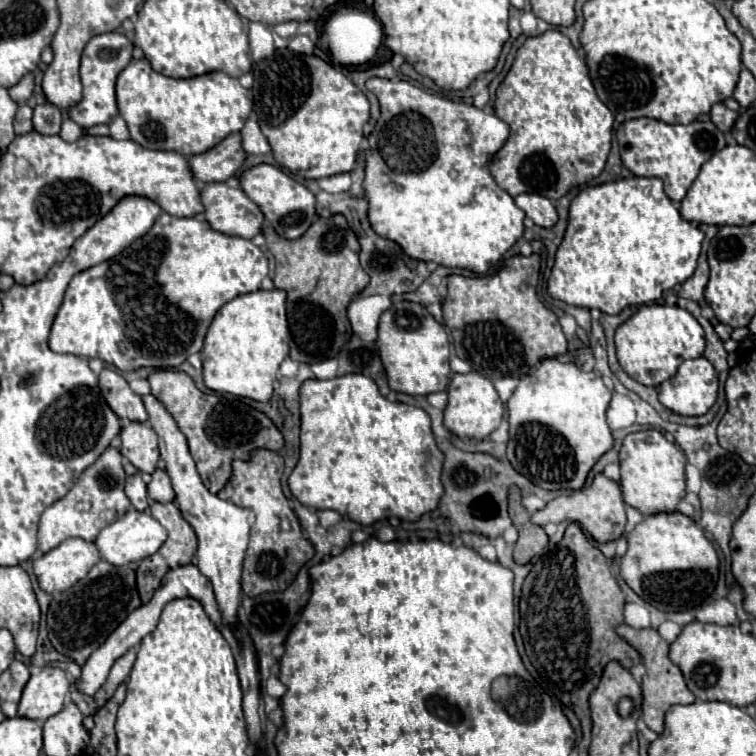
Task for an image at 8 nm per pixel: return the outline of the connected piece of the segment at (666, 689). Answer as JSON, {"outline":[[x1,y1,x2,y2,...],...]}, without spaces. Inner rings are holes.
{"outline":[[621,624,621,626,617,628,617,634,619,634,625,642,629,642,629,644,641,654,643,666,645,666,645,670,647,670,647,674,645,674,643,680,641,680,641,690,643,690,643,720,645,720,645,724,647,724,651,730,655,730,657,734,661,734,661,732,663,732,663,716,665,716,665,712,669,710,669,706,673,706,673,704,691,704,691,702,695,702,695,696,687,690,679,666,675,666,675,664,667,658,669,644,657,634,657,630,653,630,653,628,635,630,635,628,627,626,627,624]]}

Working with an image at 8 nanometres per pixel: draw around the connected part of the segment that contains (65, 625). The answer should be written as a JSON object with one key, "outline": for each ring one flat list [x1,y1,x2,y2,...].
{"outline":[[99,560,89,570,89,574,75,586,65,592,53,594,47,612,47,630,49,640,57,652,73,658,79,666,83,666,89,654,95,652,135,608,141,606,139,592,135,586,135,570,135,562,127,566,111,566,109,562]]}

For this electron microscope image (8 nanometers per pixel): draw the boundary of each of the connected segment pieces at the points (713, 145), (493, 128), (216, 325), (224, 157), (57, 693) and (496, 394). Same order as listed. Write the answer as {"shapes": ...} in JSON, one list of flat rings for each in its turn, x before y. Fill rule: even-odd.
{"shapes":[[[653,118,627,120,617,128,617,142,623,166,635,176,655,176,665,184,665,194,673,202,681,202,689,186,697,178,701,166,719,150,725,148,725,134,713,122,665,124]],[[371,78,367,80,367,88,379,98,379,106,381,106,381,118,377,120,377,126,375,126,375,142,371,142,371,148,365,152,365,182,363,182,363,188,365,188,365,194,367,194,367,200,369,200,369,222,371,222,371,228,383,236,383,238,389,238,393,242,397,242,403,252,415,260,433,260,437,264,443,264,443,266,449,266,449,268,465,268,465,270,471,270,471,272,477,272,477,274,483,274,489,270,489,266,497,264,503,254,517,242,517,238,523,234,523,210,519,210,513,202,513,198,501,190,495,180,491,178,489,174,489,156,493,156,507,140,509,136,509,126,499,120,497,116,493,114,485,114,483,110,471,106,471,104,465,104,465,102,451,102,451,100,445,100,441,96,435,96,435,94,429,94,429,92,423,92,421,88,405,82,405,80,387,80,387,78]],[[257,290,227,302,213,318,201,350,205,386,257,402,269,402,279,364,290,358,291,334,285,314,283,290]],[[229,134,223,142,203,154,189,158,189,170,197,182,223,182,233,176,245,160,241,148,241,134]],[[41,668,31,674,29,682,25,684,17,714,23,718,45,722,47,718,63,710,67,694,69,680,65,672,61,668]],[[477,372,453,374,449,384,449,402,445,406,443,424,459,438,477,438,477,440,487,438,499,426,505,413,504,406,519,381,519,378,511,378,511,376,505,376,501,380,487,380]]]}

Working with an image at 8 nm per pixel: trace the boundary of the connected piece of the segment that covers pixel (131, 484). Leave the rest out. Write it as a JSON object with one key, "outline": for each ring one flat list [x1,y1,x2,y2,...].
{"outline":[[139,472,133,474,133,476,127,476,127,480,125,480,125,494,131,500,131,504,135,506,135,510,145,510,150,505,147,486,145,486,145,482,143,482]]}

